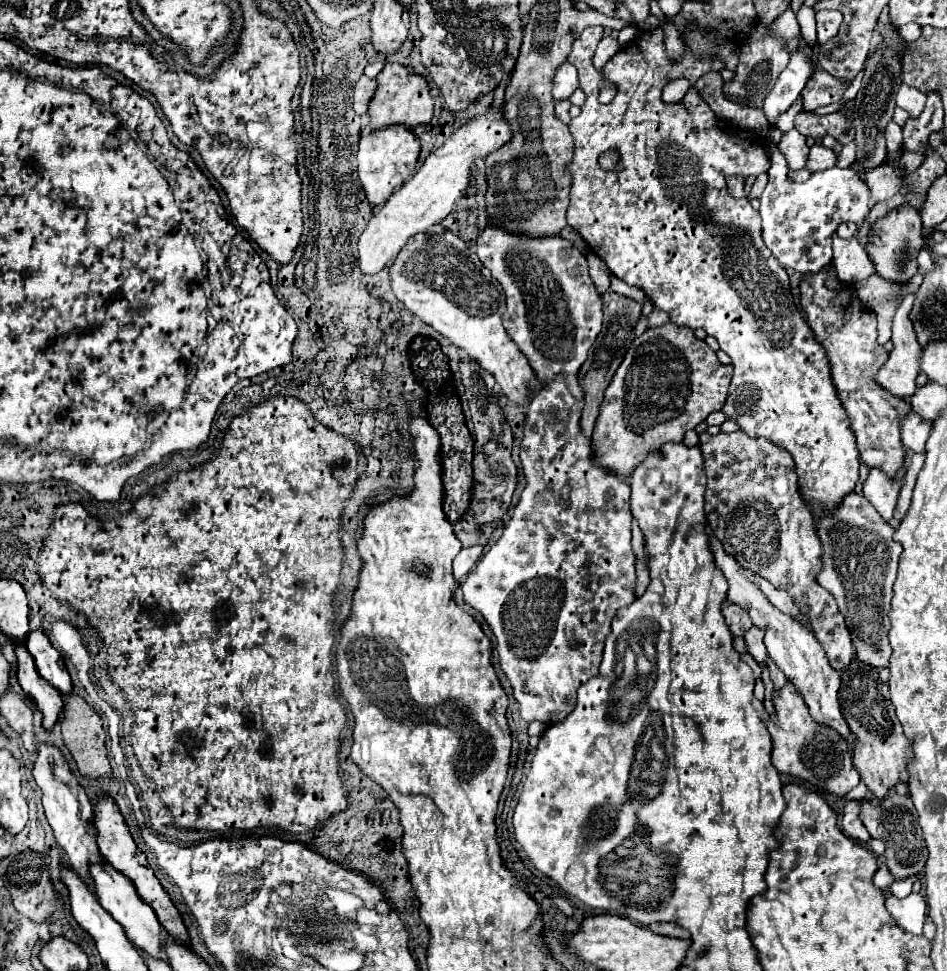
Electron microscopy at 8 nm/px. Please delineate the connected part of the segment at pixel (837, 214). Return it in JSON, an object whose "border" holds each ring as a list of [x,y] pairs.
{"border":[[[769,141],[765,151],[769,151],[767,157],[771,161],[771,169],[767,171],[769,183],[761,195],[759,207],[763,221],[763,241],[783,267],[793,269],[805,269],[805,263],[809,261],[807,251],[815,251],[817,271],[831,263],[831,235],[837,231],[837,227],[845,221],[865,221],[871,209],[871,193],[861,175],[851,167],[831,167],[827,171],[813,173],[805,183],[793,183],[787,177],[789,165],[779,147]]]}

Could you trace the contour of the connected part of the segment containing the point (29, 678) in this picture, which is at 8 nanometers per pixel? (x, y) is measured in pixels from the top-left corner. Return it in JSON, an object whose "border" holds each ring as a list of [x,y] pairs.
{"border":[[[17,645],[17,667],[17,679],[21,689],[43,713],[43,729],[51,731],[63,715],[65,703],[61,693],[45,679],[41,679],[41,675],[35,669],[35,661],[25,645]]]}

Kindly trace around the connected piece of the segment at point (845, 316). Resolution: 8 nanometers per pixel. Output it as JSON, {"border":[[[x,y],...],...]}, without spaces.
{"border":[[[833,267],[803,275],[799,281],[801,307],[817,341],[825,347],[829,355],[831,375],[849,413],[853,431],[857,435],[857,449],[861,453],[861,461],[869,469],[879,469],[887,477],[895,477],[905,465],[905,447],[901,443],[901,419],[909,415],[911,405],[893,397],[875,381],[875,373],[889,359],[887,349],[877,343],[875,313],[861,303],[855,287],[843,283],[835,289],[827,287],[827,279],[833,275]]]}

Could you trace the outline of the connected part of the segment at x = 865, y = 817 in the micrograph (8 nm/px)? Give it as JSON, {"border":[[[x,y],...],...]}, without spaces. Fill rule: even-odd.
{"border":[[[889,793],[881,807],[873,807],[869,801],[861,801],[861,821],[867,827],[869,835],[875,839],[883,839],[885,843],[885,859],[887,867],[895,879],[907,879],[911,875],[919,875],[927,861],[927,845],[923,837],[923,829],[917,823],[917,811],[913,807],[911,797],[901,797],[897,793]]]}

